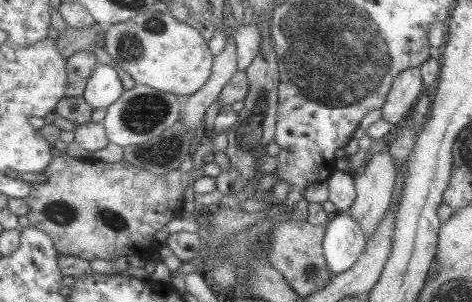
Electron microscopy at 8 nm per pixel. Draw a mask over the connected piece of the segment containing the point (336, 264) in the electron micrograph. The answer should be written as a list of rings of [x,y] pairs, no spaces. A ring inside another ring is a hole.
[[[347,211],[337,212],[331,216],[325,232],[322,249],[329,271],[334,276],[351,269],[368,243],[354,217]]]

